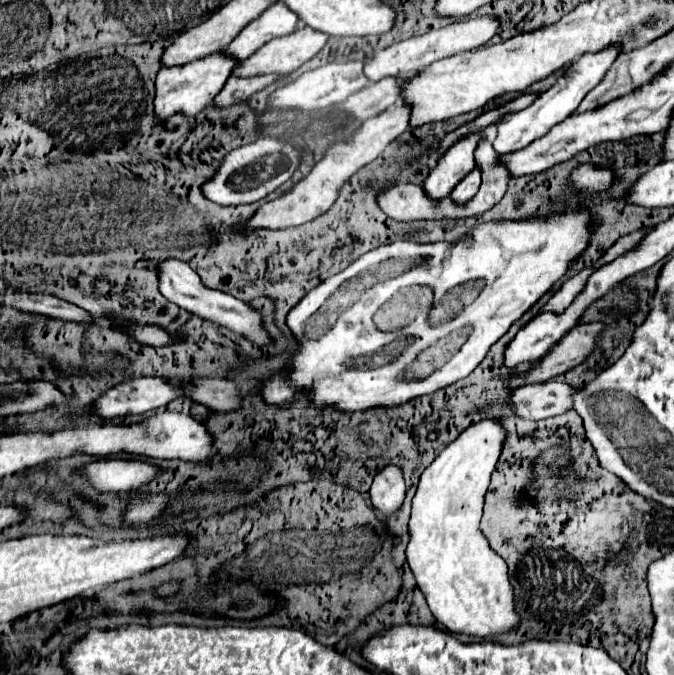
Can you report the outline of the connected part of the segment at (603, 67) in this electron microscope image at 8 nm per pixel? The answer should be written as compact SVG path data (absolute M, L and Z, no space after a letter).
M604 48L602 52L588 52L586 56L580 56L574 64L570 64L564 74L558 78L558 82L542 92L534 104L530 104L530 108L524 108L522 112L516 112L514 116L510 116L504 124L498 126L498 138L494 140L494 150L498 154L508 154L514 150L520 150L524 146L528 146L532 140L544 136L554 124L562 122L566 116L570 116L574 112L574 108L578 108L578 104L582 102L582 98L602 80L602 76L608 72L608 68L612 66L612 62L616 60L618 48Z

